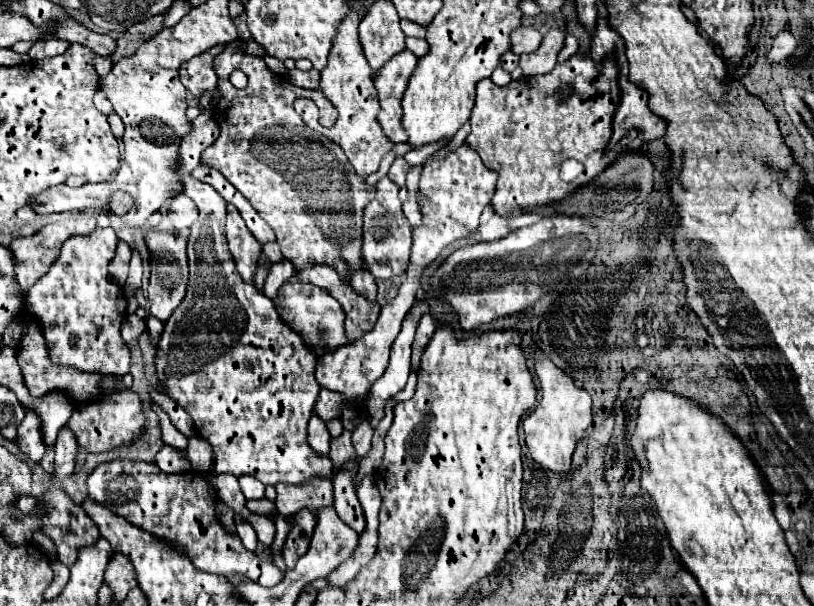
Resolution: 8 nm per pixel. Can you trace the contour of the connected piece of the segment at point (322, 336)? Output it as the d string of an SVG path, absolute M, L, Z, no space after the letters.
M296 273L282 283L282 287L278 289L278 295L272 299L272 303L274 303L276 311L280 313L282 321L304 339L304 343L316 357L320 357L328 351L334 351L340 345L350 343L344 333L346 315L344 315L342 305L330 293L326 293L322 287L312 285L312 283L302 283Z

